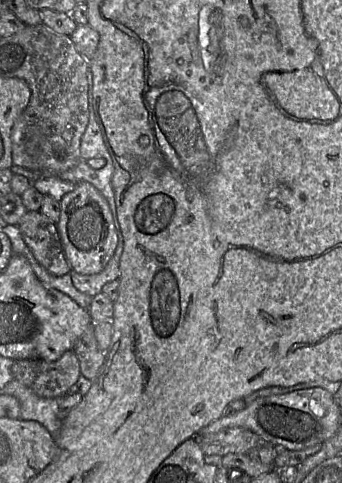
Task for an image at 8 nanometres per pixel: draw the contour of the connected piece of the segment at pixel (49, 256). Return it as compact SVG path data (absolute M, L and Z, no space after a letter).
M27 211L17 226L25 244L40 265L57 277L70 274L71 267L64 255L55 222L40 211Z

